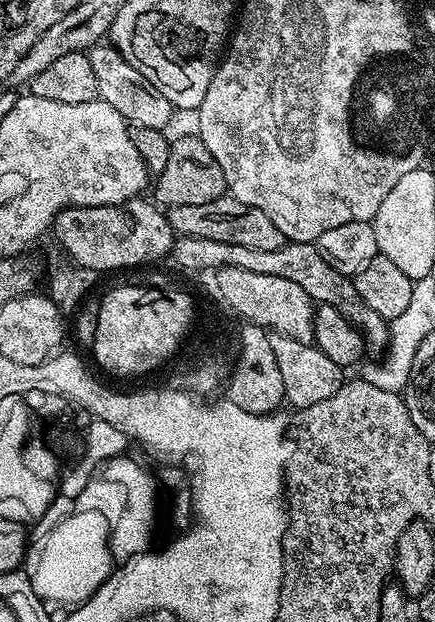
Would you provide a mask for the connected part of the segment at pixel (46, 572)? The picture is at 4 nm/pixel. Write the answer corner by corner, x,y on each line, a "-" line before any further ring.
96,510
69,514
41,541
42,548
30,574
31,593
37,599
67,606
78,606
93,596
114,570
109,546
111,525

